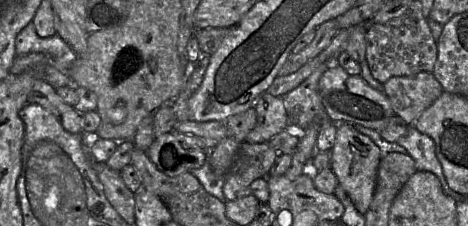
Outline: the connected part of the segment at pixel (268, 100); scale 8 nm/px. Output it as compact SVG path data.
M267 91L254 104L256 126L245 137L247 143L263 143L289 127L289 117L283 98L273 96Z

